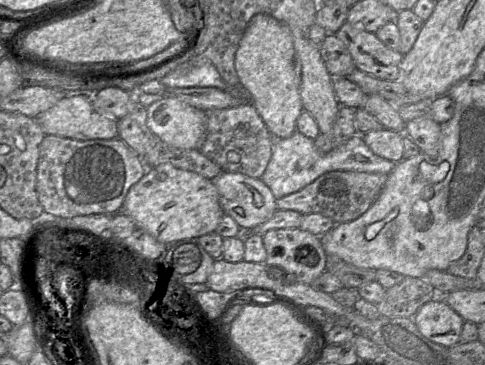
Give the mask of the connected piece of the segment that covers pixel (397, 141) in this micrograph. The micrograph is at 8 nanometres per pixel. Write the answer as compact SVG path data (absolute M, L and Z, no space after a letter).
M372 130L362 135L366 145L378 156L400 162L404 157L403 133L390 130Z

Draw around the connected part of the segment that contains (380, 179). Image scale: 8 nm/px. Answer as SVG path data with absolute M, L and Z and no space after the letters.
M354 171L327 172L301 190L276 199L276 208L294 210L302 215L319 213L331 218L335 224L350 222L373 204L386 183L387 175Z

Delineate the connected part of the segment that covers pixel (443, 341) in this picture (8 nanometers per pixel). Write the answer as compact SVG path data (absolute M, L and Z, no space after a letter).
M439 296L423 304L413 321L419 332L434 343L452 347L460 341L464 319Z

